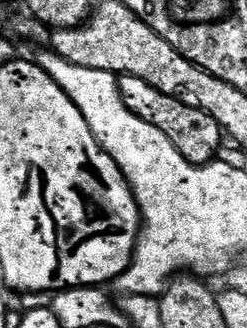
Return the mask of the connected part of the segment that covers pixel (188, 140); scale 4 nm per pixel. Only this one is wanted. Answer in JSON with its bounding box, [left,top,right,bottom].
[119,75,225,166]

